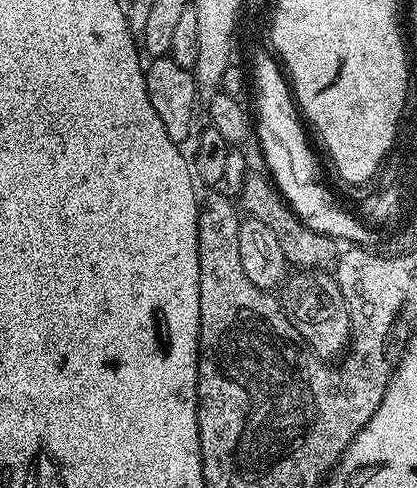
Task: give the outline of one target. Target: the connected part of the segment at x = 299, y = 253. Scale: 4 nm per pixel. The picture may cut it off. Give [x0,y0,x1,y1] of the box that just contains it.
[237,171,339,270]

